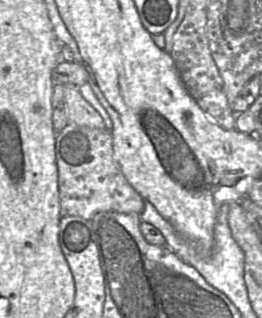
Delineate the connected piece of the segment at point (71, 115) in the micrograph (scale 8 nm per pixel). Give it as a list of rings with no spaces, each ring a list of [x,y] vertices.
[[[65,86],[65,99],[68,123],[94,129],[106,128],[100,114],[83,98],[79,89],[73,86]]]

